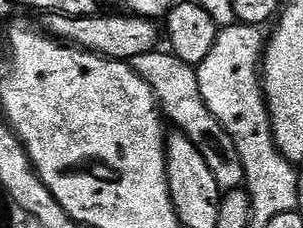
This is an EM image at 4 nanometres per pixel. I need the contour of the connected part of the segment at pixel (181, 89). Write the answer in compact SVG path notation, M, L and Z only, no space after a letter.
M142 56L134 58L131 65L134 72L153 89L162 115L170 123L173 121L177 125L174 127L185 134L187 140L195 144L195 148L199 148L199 153L203 155L203 160L207 160L207 165L215 175L215 184L219 184L221 191L228 192L244 187L243 160L239 160L239 151L236 150L231 136L227 136L223 124L219 124L215 116L211 116L207 104L203 104L196 69L172 56L161 59L157 59L157 56Z

